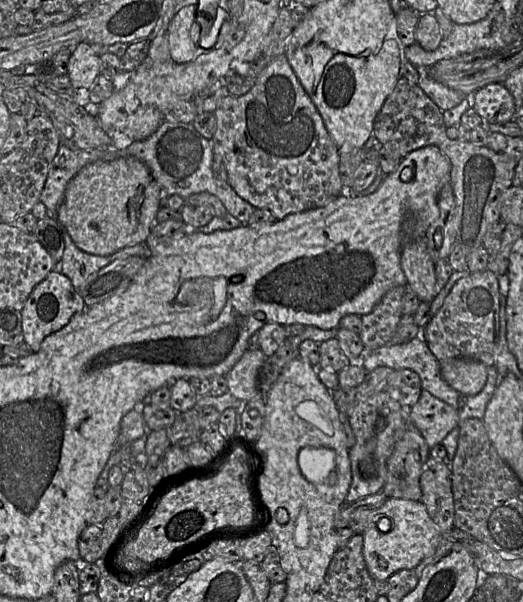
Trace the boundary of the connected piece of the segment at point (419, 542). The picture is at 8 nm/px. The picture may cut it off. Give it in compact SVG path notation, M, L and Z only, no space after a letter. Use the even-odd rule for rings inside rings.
M388 497L381 507L370 511L362 536L363 556L371 577L387 581L397 571L413 570L421 561L433 555L442 533L421 501ZM382 517L387 517L391 521L391 529L388 532L378 529L378 522Z

